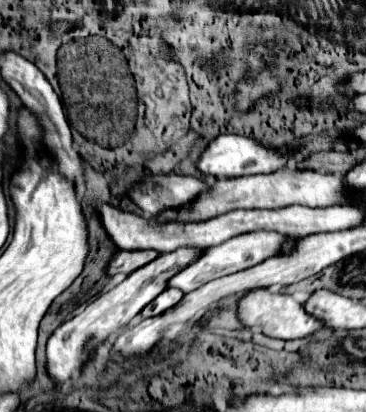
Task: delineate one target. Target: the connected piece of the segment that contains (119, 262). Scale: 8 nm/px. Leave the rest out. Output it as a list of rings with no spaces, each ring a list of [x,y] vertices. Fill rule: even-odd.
[[[116,251],[106,267],[106,273],[108,275],[118,275],[118,273],[130,275],[132,271],[136,271],[138,267],[144,267],[156,257],[158,257],[156,251]]]

